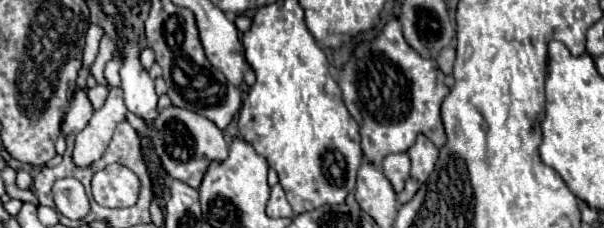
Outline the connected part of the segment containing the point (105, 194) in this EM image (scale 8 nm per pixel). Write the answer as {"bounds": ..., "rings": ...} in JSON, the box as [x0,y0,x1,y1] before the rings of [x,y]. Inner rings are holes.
{"bounds":[91,164,139,206],"rings":[[[111,164],[93,176],[91,188],[94,200],[101,206],[133,206],[139,194],[139,180],[129,168]]]}

